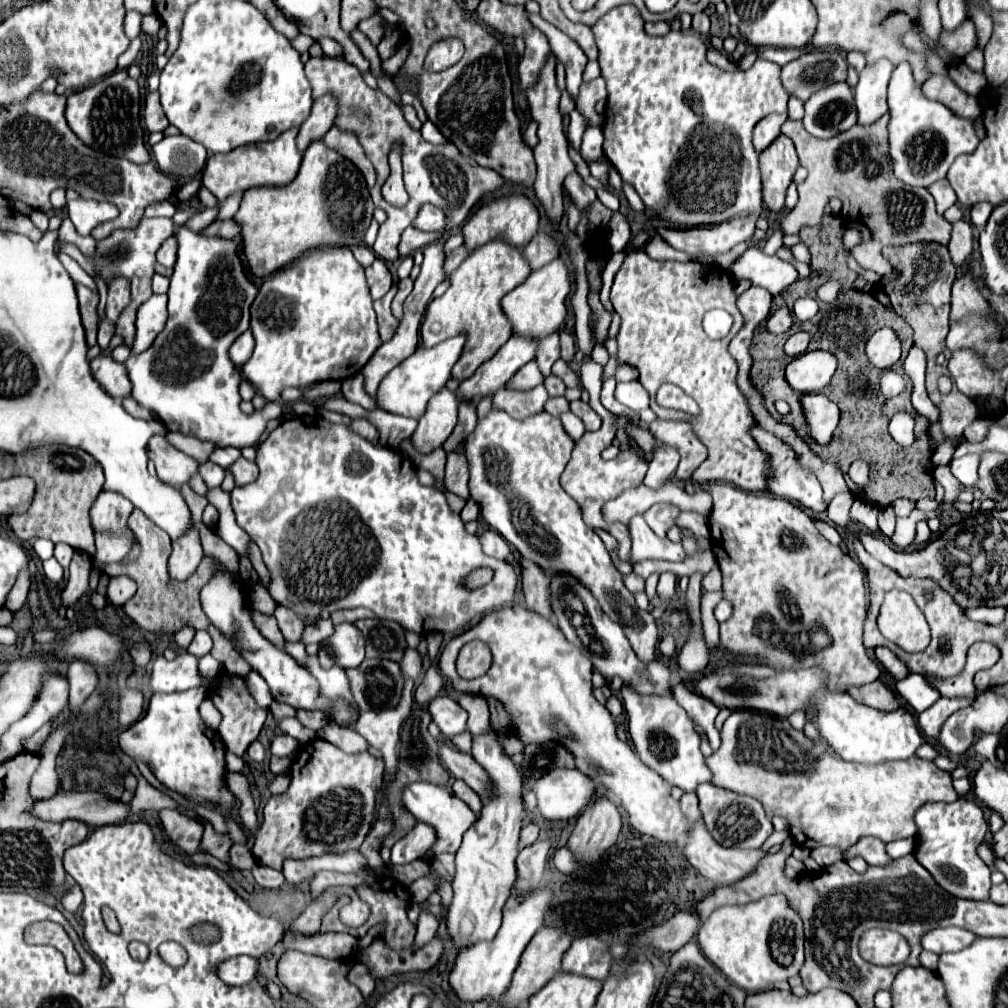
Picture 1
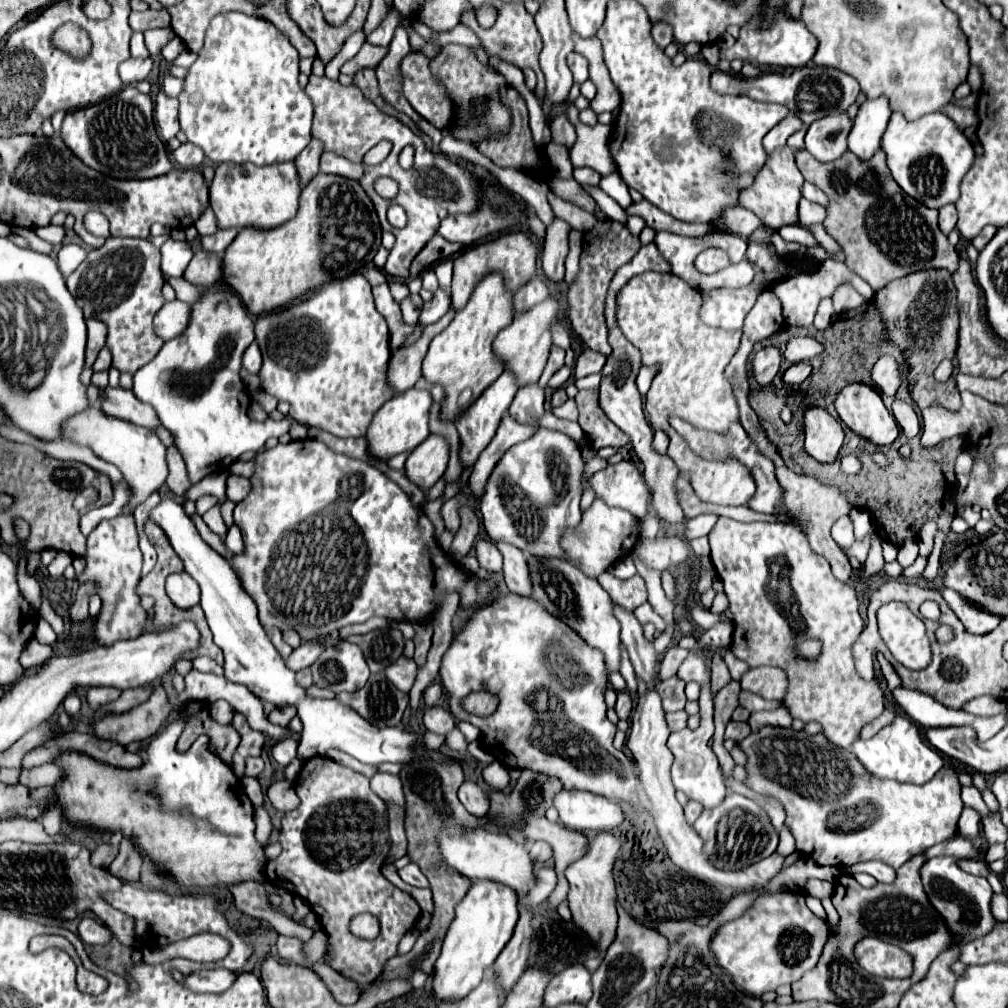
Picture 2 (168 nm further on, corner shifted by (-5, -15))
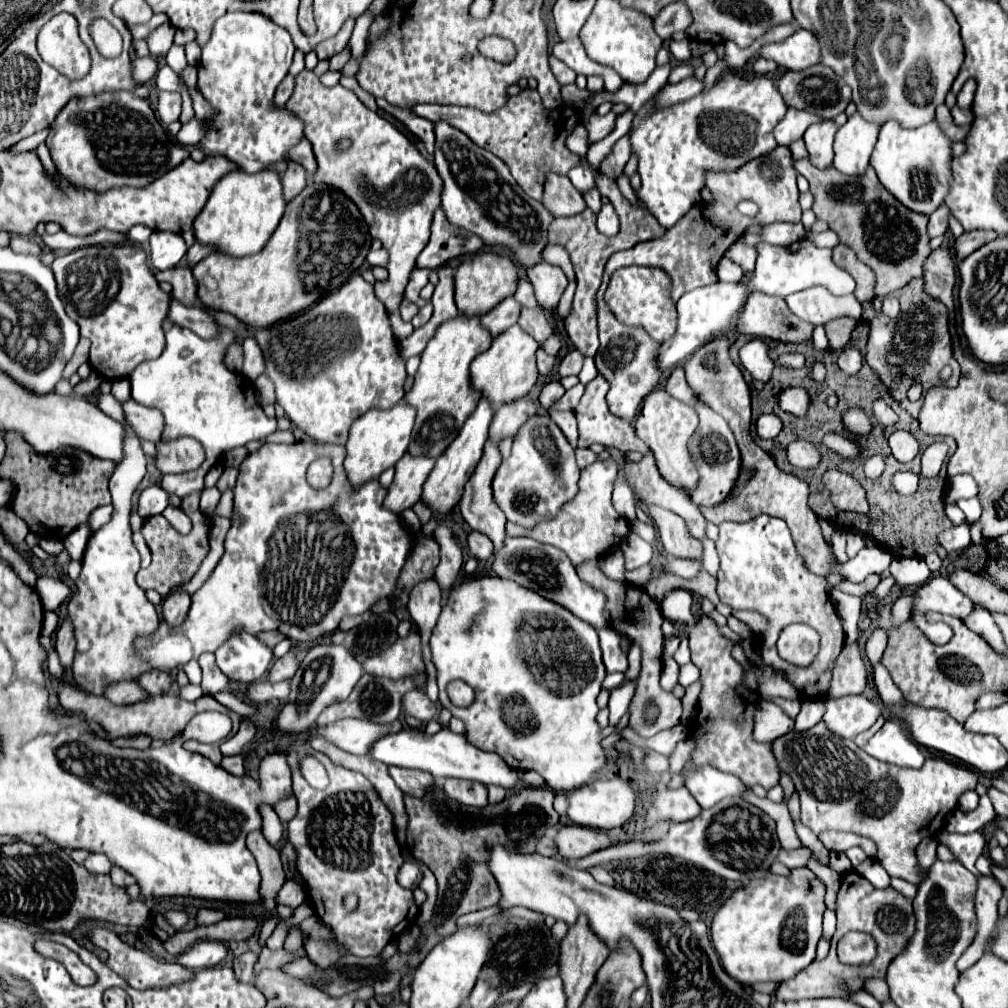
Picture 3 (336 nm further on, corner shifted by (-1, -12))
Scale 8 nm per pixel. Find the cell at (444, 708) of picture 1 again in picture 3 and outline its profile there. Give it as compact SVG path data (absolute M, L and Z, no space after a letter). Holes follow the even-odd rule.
M412 689L404 695L404 705L402 711L420 719L422 723L428 723L430 719L436 717L438 707L434 703L430 703L430 699L426 697L426 693L422 689Z

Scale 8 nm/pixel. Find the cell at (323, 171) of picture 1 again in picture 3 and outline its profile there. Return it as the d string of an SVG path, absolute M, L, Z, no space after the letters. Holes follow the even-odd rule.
M308 183L304 191L288 203L280 225L276 227L270 241L260 253L248 255L244 259L234 259L222 253L210 253L196 267L192 267L192 275L196 277L198 285L196 295L202 307L210 311L226 311L250 327L266 329L280 319L288 319L306 311L330 291L340 287L356 269L360 269L370 251L370 245L372 237L358 207L338 189L332 189L324 183Z

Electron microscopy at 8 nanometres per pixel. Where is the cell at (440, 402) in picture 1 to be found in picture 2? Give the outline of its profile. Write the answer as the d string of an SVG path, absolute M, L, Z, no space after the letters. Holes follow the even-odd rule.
M430 434L406 460L406 476L420 488L432 488L446 472L450 444L440 434Z

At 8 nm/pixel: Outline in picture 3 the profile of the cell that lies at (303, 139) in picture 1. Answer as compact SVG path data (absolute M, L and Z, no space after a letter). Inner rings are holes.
M290 161L286 173L282 175L282 189L284 189L286 203L290 203L296 195L300 195L304 187L306 187L306 171L304 171L304 167Z

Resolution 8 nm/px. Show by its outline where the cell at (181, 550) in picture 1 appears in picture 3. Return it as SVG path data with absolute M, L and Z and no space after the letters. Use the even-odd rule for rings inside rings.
M170 593L162 603L162 619L166 625L176 627L184 621L190 609L190 595L188 593Z

